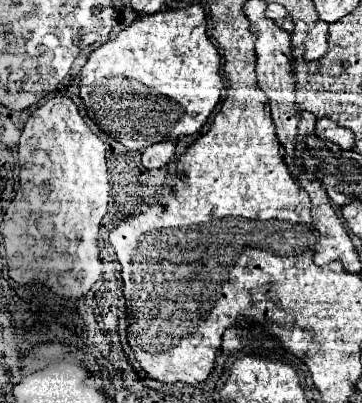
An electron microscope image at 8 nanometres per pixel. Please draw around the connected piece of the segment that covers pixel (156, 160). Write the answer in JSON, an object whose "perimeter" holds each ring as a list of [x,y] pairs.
{"perimeter":[[[160,142],[152,144],[142,152],[142,164],[152,170],[152,168],[162,168],[170,164],[176,156],[176,144],[174,142]]]}

